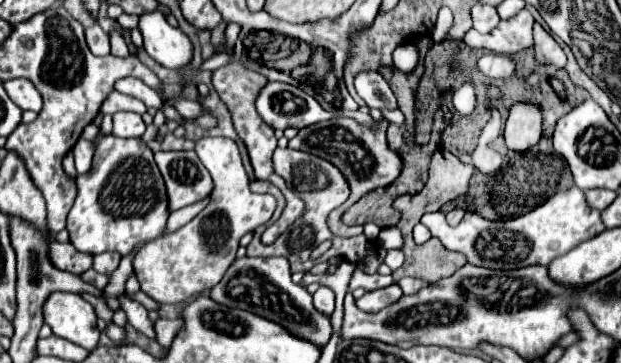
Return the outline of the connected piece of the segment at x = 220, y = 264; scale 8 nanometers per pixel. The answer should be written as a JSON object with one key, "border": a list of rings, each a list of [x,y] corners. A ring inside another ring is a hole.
{"border":[[[105,135],[99,147],[95,149],[91,171],[85,175],[77,175],[75,179],[79,193],[67,217],[69,241],[73,243],[73,247],[91,255],[97,255],[99,249],[129,255],[137,245],[141,245],[133,257],[133,269],[141,283],[141,291],[145,291],[149,297],[153,297],[159,303],[171,303],[171,305],[185,303],[213,289],[223,279],[223,273],[229,269],[229,265],[235,261],[239,239],[245,233],[255,231],[259,225],[267,223],[277,207],[277,199],[273,195],[251,193],[249,175],[243,167],[239,147],[233,139],[203,137],[197,141],[195,151],[213,179],[211,201],[195,219],[191,219],[187,225],[183,225],[173,233],[165,231],[167,217],[169,217],[165,181],[155,165],[153,151],[141,139],[119,139],[115,135]]]}

